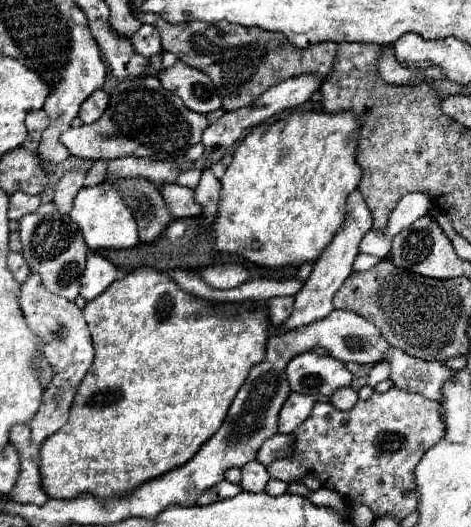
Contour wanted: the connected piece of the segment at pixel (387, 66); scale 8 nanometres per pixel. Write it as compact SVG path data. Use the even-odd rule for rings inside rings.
M384 47L384 49L382 49L382 55L378 57L376 69L378 69L380 77L382 77L386 83L394 83L394 85L408 83L414 75L430 75L432 79L446 79L444 71L438 71L436 67L430 67L430 71L410 71L410 69L402 67L402 65L394 59L392 47Z

